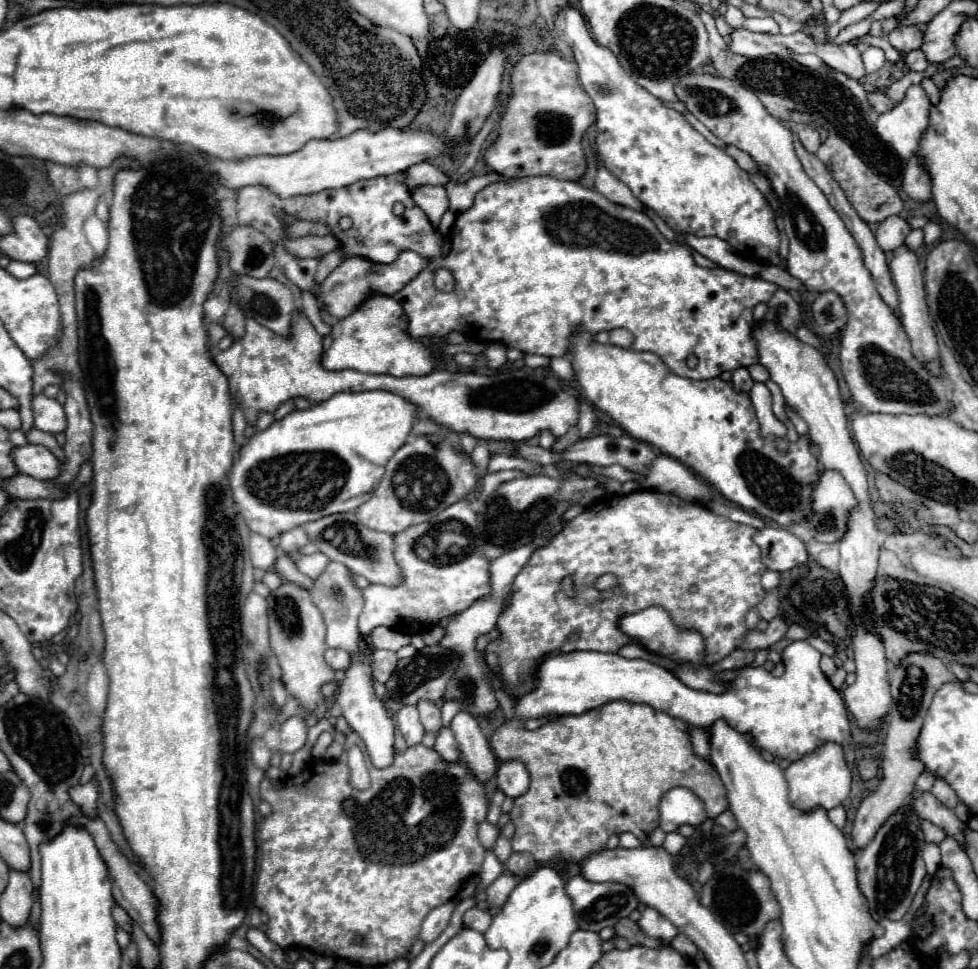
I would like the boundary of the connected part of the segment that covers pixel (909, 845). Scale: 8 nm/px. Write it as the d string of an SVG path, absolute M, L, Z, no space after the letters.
M905 804L885 820L885 824L873 836L873 840L859 854L859 888L867 898L869 912L875 920L901 920L909 912L913 898L927 874L925 862L921 858L923 846L925 838L921 830L921 818L909 804Z

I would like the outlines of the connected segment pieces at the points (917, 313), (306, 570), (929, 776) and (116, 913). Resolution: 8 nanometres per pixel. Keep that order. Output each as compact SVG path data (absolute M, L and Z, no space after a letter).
M905 246L897 248L893 252L893 260L889 264L891 268L891 276L893 276L893 282L897 286L897 292L899 292L899 310L903 314L903 328L911 340L911 350L913 350L913 356L915 360L929 370L929 374L933 376L941 376L941 360L939 360L939 346L937 346L937 338L935 338L935 332L931 328L931 322L929 322L929 310L927 310L927 304L925 304L925 288L923 288L923 274L921 274L921 268L919 268L919 262L917 262L917 256L915 252L907 250Z
M315 552L315 554L309 554L309 556L299 556L297 560L295 560L295 566L297 566L297 570L301 572L301 574L305 574L305 576L309 576L309 578L317 578L319 574L321 574L321 570L325 570L325 566L327 566L327 558L325 558L325 554L321 554L321 552Z
M923 772L919 778L917 778L917 786L915 786L915 792L913 794L921 794L921 792L927 792L927 790L931 790L931 786L933 786L933 782L937 780L937 776L933 774L933 772Z
M121 906L113 908L113 920L117 922L119 928L123 928L125 932L131 932L131 918L129 918L129 914Z

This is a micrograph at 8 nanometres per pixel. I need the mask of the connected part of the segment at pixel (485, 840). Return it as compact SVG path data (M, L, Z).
M483 822L483 824L479 826L479 838L481 838L481 844L483 844L485 848L493 848L497 836L499 836L499 828L497 828L497 826L491 826L491 824L487 824L487 822Z

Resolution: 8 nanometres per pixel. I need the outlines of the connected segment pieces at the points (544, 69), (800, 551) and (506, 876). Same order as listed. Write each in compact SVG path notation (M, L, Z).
M533 52L523 56L511 70L511 88L513 96L505 106L501 128L499 128L499 140L487 148L485 162L493 172L499 172L503 176L511 178L527 178L527 176L551 176L557 180L573 180L577 182L585 170L587 160L581 146L581 140L587 132L587 128L595 122L595 110L589 94L585 94L579 70L575 62L563 60L555 52Z
M767 526L757 530L755 544L761 548L761 560L769 570L791 570L807 560L805 544L785 528Z
M503 872L503 874L485 890L489 906L499 908L501 902L505 902L505 898L511 894L511 890L513 890L515 884L517 884L517 876L509 874L509 872Z

